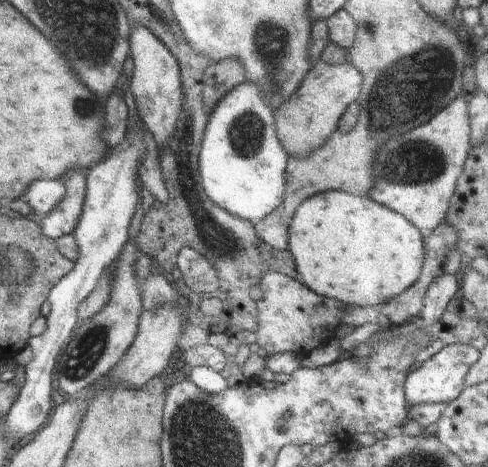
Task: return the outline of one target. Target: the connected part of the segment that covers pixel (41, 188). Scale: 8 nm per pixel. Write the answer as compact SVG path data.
M34 181L30 189L19 199L30 205L33 215L45 216L62 199L65 193L64 184L58 181Z

